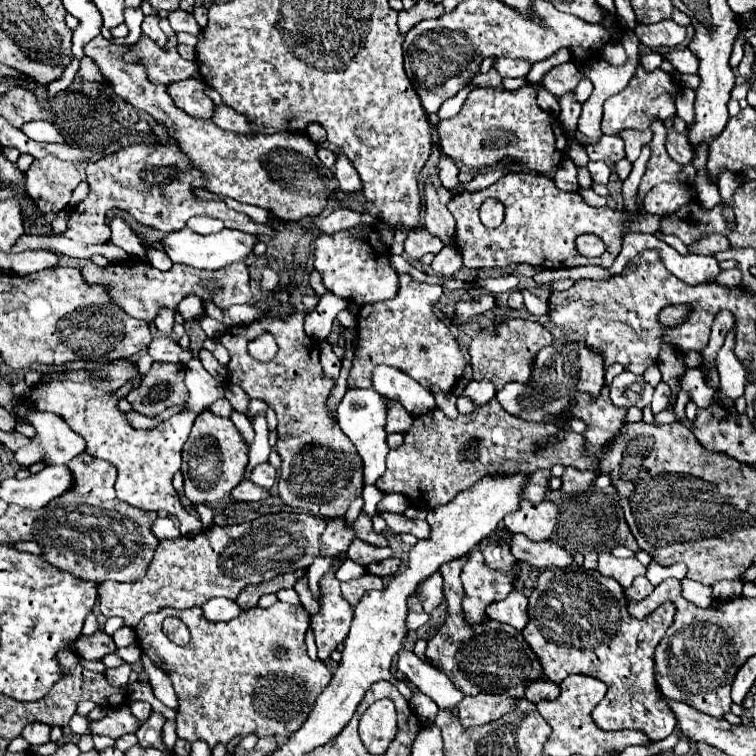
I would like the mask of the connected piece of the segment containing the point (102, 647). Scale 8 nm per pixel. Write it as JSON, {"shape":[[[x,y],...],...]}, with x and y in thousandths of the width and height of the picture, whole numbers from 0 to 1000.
{"shape":[[[128,833],[120,841],[99,844],[99,852],[94,852],[94,860],[112,873],[134,873],[139,865],[152,862],[155,857],[152,857],[149,844],[144,839]]]}

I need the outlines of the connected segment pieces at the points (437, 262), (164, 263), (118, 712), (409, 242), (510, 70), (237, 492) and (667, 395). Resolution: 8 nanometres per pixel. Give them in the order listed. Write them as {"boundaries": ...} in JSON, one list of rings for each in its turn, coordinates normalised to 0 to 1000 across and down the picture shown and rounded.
{"boundaries":[[[[586,328],[570,347],[573,360],[581,365],[599,365],[610,352],[612,352],[612,344],[607,333],[602,333],[602,328]]],[[[187,320],[189,323],[189,328],[192,328],[192,336],[194,336],[194,344],[205,352],[205,354],[210,354],[210,357],[221,357],[221,354],[226,354],[226,344],[224,344],[224,339],[216,333],[216,331],[210,331],[210,328],[205,328],[202,323],[197,323],[197,320]]],[[[157,934],[152,939],[144,939],[134,952],[120,955],[120,968],[128,974],[144,974],[144,976],[157,976],[171,968],[181,968],[184,955],[173,947],[168,934]]],[[[562,302],[544,304],[541,312],[536,315],[536,339],[544,344],[554,344],[565,333],[578,336],[583,328],[586,328],[583,317],[573,310],[567,310]]],[[[655,77],[652,90],[660,95],[663,103],[687,103],[694,101],[702,90],[700,82],[694,79],[673,79],[673,77]]],[[[321,635],[316,638],[316,643],[306,651],[308,661],[313,664],[337,664],[337,661],[351,661],[356,656],[356,648],[351,646],[343,646],[337,640],[332,640],[329,635]]],[[[874,505],[874,508],[866,513],[861,542],[864,542],[864,548],[872,548],[872,545],[885,542],[885,540],[888,540],[888,513],[885,513],[885,508]]]]}

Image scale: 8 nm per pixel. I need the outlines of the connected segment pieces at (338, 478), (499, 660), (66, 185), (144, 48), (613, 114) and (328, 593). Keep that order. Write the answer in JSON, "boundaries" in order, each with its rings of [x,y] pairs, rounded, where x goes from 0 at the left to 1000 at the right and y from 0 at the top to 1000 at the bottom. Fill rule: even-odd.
{"boundaries":[[[[393,410],[374,423],[356,421],[340,423],[329,431],[306,431],[290,447],[290,452],[303,463],[306,471],[300,481],[303,508],[319,511],[329,526],[348,529],[366,548],[369,582],[364,595],[374,608],[366,638],[372,661],[393,677],[406,677],[425,685],[451,685],[456,683],[462,667],[478,656],[480,608],[475,608],[470,590],[464,582],[459,582],[430,540],[435,513],[440,513],[443,505],[427,497],[422,481],[422,455],[401,437],[403,415],[403,410]],[[348,439],[358,439],[369,455],[369,466],[358,479],[337,479],[327,466],[327,455]]],[[[620,733],[612,738],[604,738],[594,746],[586,746],[581,754],[586,762],[586,780],[589,780],[589,794],[591,794],[591,817],[583,833],[567,847],[562,870],[581,884],[586,892],[594,894],[594,899],[615,918],[615,921],[631,921],[634,915],[671,915],[681,923],[692,923],[697,905],[708,899],[721,899],[718,894],[718,881],[713,878],[713,870],[702,862],[702,854],[692,847],[692,839],[684,831],[676,831],[673,825],[660,825],[657,820],[644,820],[644,825],[612,825],[612,796],[614,779],[610,775],[610,751],[618,743]]],[[[73,206],[46,212],[33,233],[36,257],[57,283],[81,280],[91,270],[94,254],[107,241],[107,230],[94,214],[83,214]]],[[[187,48],[187,53],[179,58],[179,66],[171,69],[165,74],[165,79],[171,79],[171,82],[189,79],[189,85],[194,87],[194,101],[197,101],[200,108],[226,111],[226,108],[234,108],[234,106],[245,106],[255,95],[261,95],[261,85],[242,79],[234,71],[231,61],[234,61],[231,48],[224,50],[221,66],[213,66],[205,56]]],[[[848,85],[843,87],[840,101],[832,106],[829,116],[824,122],[816,122],[813,127],[803,130],[798,143],[798,161],[795,161],[795,172],[798,177],[808,177],[816,180],[821,172],[837,169],[837,172],[856,172],[861,167],[861,161],[866,159],[880,159],[893,153],[893,130],[898,127],[901,116],[898,111],[888,103],[885,95],[869,90],[864,95],[856,95]]],[[[440,749],[422,770],[425,778],[425,807],[419,815],[414,815],[414,836],[417,836],[417,849],[422,860],[422,870],[433,873],[438,862],[456,847],[462,828],[464,828],[464,802],[454,794],[448,770],[443,767],[443,754],[448,751]]]]}

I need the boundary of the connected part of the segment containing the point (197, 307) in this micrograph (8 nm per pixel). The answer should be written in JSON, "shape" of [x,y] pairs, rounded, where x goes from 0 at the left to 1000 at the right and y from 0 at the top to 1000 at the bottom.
{"shape":[[[247,392],[237,402],[237,415],[245,421],[245,429],[255,429],[263,418],[269,418],[269,397],[261,392]]]}

